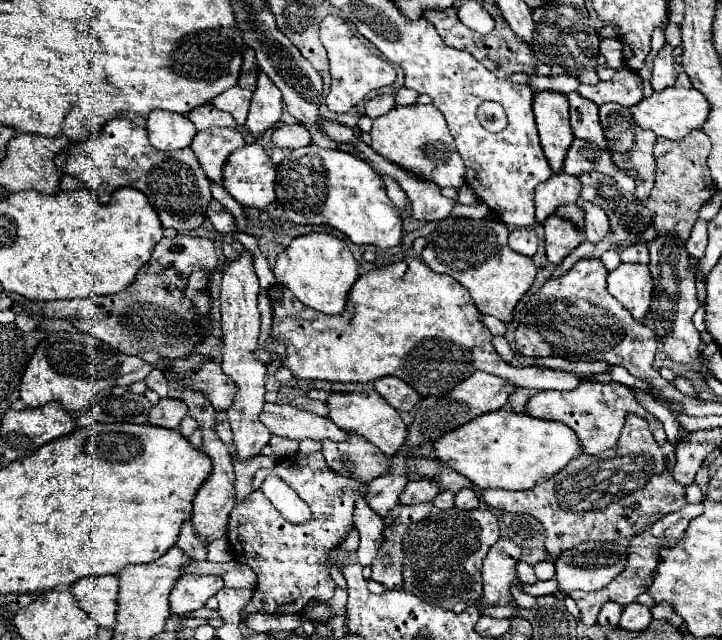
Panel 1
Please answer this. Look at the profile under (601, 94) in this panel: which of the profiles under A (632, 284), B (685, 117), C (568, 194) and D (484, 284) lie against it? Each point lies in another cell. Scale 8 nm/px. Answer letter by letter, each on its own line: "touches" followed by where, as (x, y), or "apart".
A: apart
B: touches (636, 103)
C: apart
D: apart

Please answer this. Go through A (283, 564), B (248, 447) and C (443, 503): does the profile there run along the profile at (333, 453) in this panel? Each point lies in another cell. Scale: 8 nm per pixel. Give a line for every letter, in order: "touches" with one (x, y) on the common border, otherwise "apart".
A: touches (338, 473)
B: apart
C: apart

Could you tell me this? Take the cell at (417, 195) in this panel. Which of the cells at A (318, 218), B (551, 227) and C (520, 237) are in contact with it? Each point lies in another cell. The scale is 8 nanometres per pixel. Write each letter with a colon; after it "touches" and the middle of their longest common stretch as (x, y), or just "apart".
A: touches (372, 166)
B: apart
C: apart

